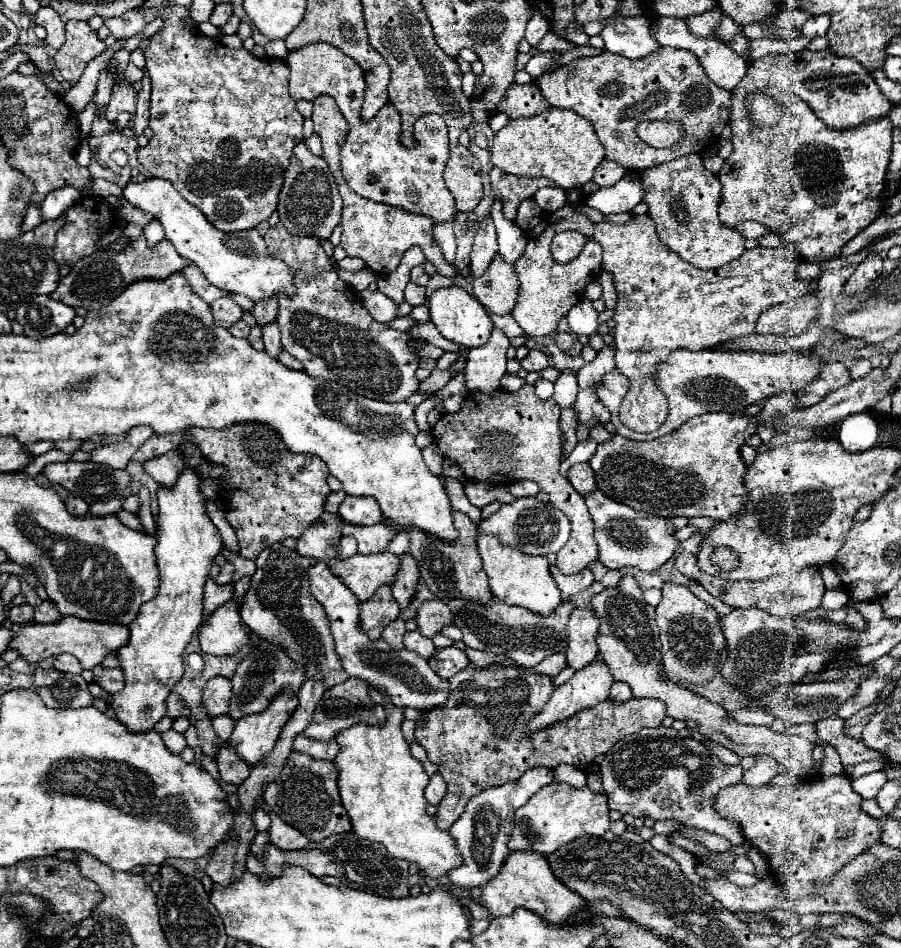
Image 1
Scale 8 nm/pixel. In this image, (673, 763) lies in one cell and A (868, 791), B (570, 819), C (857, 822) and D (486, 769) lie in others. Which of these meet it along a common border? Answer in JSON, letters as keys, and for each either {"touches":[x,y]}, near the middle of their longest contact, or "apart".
{"A":"apart","B":{"touches":[607,800]},"C":{"touches":[716,809]},"D":{"touches":[631,734]}}

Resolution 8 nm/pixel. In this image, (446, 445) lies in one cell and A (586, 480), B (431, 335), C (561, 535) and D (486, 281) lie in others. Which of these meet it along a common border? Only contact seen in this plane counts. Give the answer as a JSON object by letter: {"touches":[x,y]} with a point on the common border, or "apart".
{"A":{"touches":[574,487]},"B":"apart","C":{"touches":[569,521]},"D":"apart"}

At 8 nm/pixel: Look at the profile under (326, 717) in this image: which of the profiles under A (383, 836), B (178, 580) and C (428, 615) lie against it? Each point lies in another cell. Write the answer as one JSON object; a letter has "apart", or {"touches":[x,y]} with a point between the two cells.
{"A":{"touches":[364,723]},"B":"apart","C":"apart"}

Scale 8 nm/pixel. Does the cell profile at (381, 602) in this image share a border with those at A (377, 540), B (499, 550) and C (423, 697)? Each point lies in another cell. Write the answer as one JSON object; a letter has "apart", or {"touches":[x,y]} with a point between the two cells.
{"A":"apart","B":"apart","C":{"touches":[361,626]}}

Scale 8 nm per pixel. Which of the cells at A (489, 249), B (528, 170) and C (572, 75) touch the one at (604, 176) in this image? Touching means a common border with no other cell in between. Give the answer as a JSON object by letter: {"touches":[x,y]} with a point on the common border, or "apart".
{"A":"apart","B":{"touches":[596,167]},"C":{"touches":[617,163]}}

